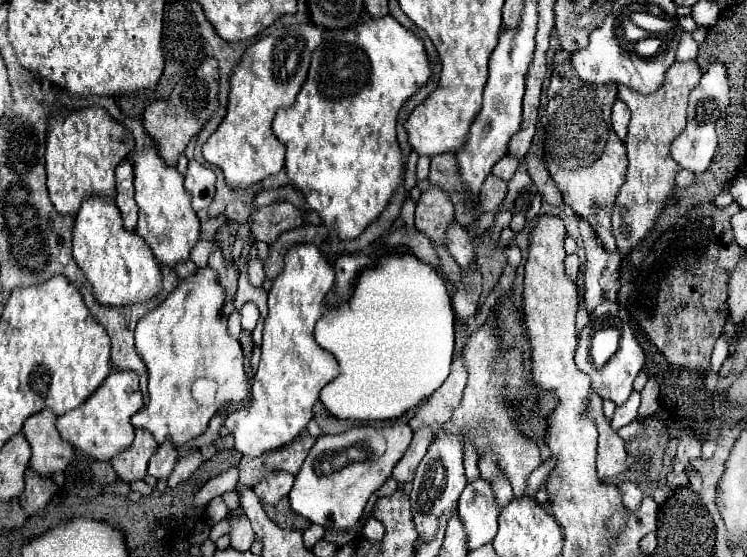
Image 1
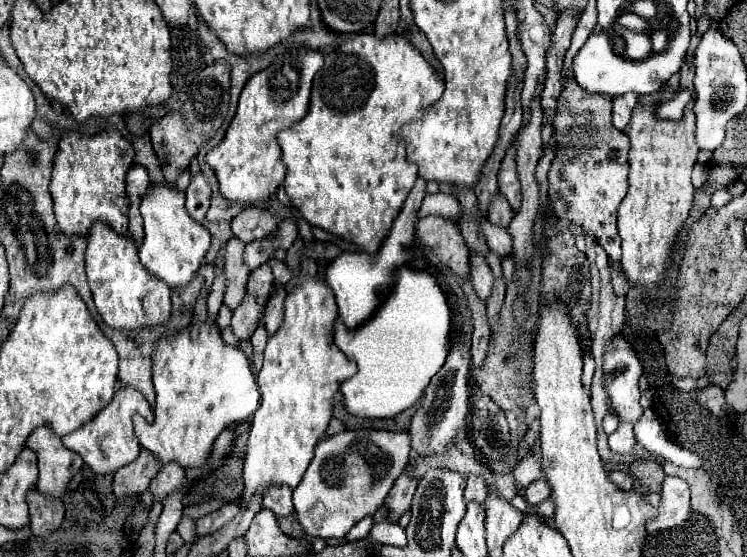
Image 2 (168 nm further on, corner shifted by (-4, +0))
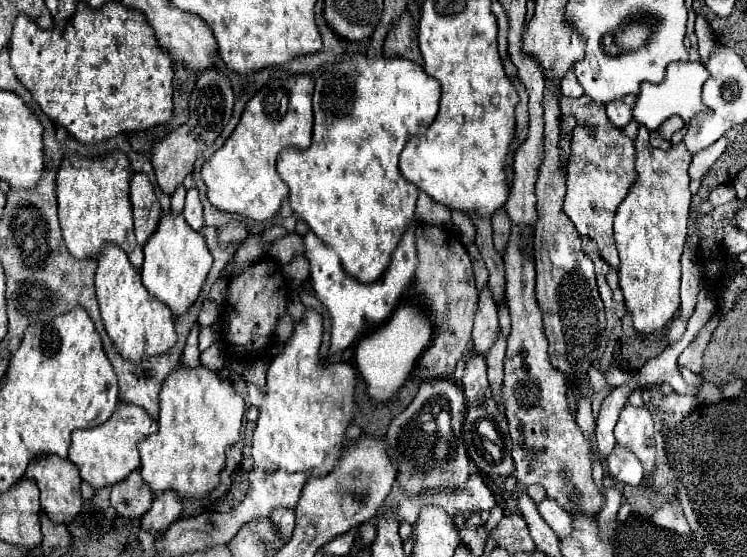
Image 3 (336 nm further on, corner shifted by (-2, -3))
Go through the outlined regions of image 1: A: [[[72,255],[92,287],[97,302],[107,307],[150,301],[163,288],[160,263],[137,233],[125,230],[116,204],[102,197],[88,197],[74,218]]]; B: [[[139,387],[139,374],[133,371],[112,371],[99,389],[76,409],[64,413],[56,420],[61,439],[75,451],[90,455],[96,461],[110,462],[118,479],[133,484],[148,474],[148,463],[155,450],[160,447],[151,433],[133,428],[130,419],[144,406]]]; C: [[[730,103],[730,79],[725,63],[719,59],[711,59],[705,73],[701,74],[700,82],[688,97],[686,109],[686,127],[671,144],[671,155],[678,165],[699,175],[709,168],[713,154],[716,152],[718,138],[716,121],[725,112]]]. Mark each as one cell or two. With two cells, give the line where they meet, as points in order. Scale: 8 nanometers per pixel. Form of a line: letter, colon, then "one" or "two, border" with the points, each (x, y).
A: one
B: two, border (135, 428), (132, 443), (110, 461)
C: one

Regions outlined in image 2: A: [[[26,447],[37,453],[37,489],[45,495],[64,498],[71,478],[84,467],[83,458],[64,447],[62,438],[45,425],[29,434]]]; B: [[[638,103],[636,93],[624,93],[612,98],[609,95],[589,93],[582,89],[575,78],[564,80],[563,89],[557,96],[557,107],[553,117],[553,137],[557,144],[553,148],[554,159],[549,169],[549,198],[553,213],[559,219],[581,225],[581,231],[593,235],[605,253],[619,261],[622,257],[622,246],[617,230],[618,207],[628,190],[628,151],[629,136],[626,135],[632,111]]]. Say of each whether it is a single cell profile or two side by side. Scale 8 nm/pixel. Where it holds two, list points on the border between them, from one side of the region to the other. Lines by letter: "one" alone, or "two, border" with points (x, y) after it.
A: one
B: two, border (612, 98), (611, 122), (616, 128), (624, 131)

